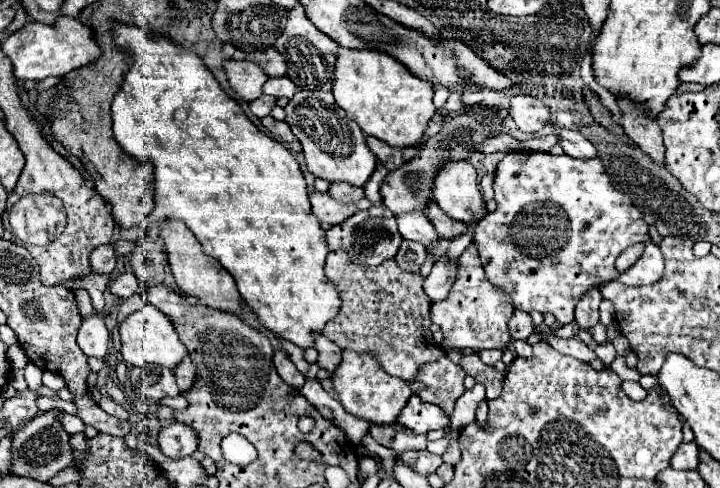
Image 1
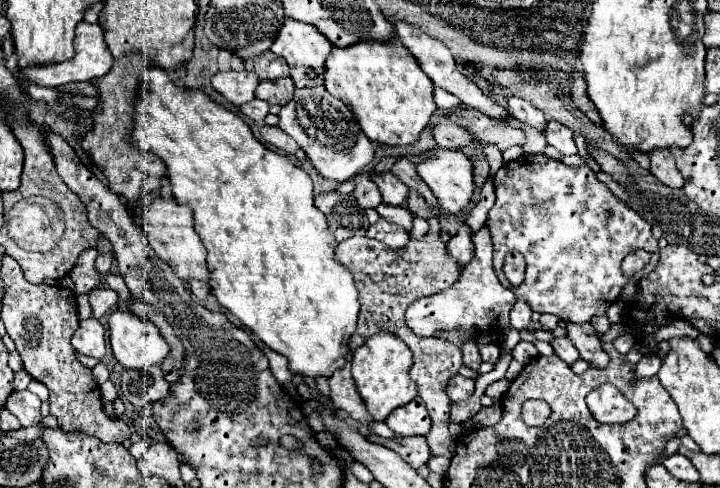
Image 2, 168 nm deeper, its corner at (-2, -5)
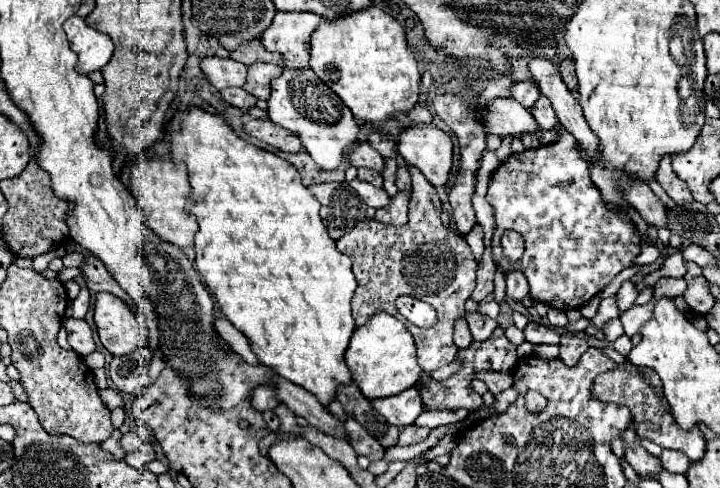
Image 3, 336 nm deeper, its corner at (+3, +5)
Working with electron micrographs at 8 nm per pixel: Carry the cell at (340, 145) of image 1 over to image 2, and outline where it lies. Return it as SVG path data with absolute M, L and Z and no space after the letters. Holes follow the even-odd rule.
M324 86L296 90L290 104L286 104L278 116L278 128L282 128L288 136L292 136L298 142L298 146L306 152L314 168L324 178L330 178L334 182L352 180L374 158L374 144L358 128L354 114L348 110L346 104L342 104L330 92L326 92Z

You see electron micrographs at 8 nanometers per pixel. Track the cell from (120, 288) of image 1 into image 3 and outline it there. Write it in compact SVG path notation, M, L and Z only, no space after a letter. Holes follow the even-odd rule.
M81 288L79 296L75 300L71 300L71 308L73 308L73 318L83 318L89 310L89 290Z

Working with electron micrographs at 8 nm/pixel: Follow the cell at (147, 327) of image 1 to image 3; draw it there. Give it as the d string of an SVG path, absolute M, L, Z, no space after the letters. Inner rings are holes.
M99 292L95 298L93 320L101 344L113 356L131 354L143 346L147 330L121 298L115 298L109 292Z

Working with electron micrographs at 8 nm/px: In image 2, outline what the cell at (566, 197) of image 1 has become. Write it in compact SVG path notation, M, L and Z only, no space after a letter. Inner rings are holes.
M524 154L524 156L520 156L518 160L506 162L506 164L496 172L496 176L494 176L494 188L496 188L496 204L494 204L494 208L490 210L488 222L486 222L486 226L488 226L490 234L492 234L492 244L494 244L494 268L496 268L496 272L500 272L506 254L512 252L512 250L516 250L516 252L520 252L520 254L524 256L524 260L526 260L526 276L524 276L524 282L522 282L514 292L516 292L518 298L526 300L526 304L528 304L534 312L540 312L540 314L544 314L544 312L556 314L556 316L558 316L560 320L564 320L564 322L578 322L578 324L580 324L580 322L590 322L594 316L606 314L606 308L616 302L616 298L620 296L620 290L622 290L626 284L638 282L642 276L650 274L650 272L658 266L660 248L658 248L656 238L654 238L652 232L650 232L650 228L652 228L650 222L644 220L644 218L642 218L638 212L634 212L630 206L626 206L622 200L618 200L618 198L608 190L608 186L598 180L596 172L594 172L590 166L586 166L586 164L584 164L584 166L566 166L564 162L552 160L552 158L544 156L544 154L536 154L536 156ZM638 248L644 248L646 252L652 254L650 264L648 264L640 274L634 274L632 278L626 278L626 276L622 274L622 270L620 270L620 262L624 260L624 256L626 256L628 252L638 250Z

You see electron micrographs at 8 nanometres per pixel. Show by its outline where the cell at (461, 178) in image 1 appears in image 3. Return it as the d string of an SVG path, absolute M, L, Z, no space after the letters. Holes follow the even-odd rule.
M411 124L401 130L397 152L407 164L419 168L435 188L445 186L453 164L453 142L447 132L435 124Z

